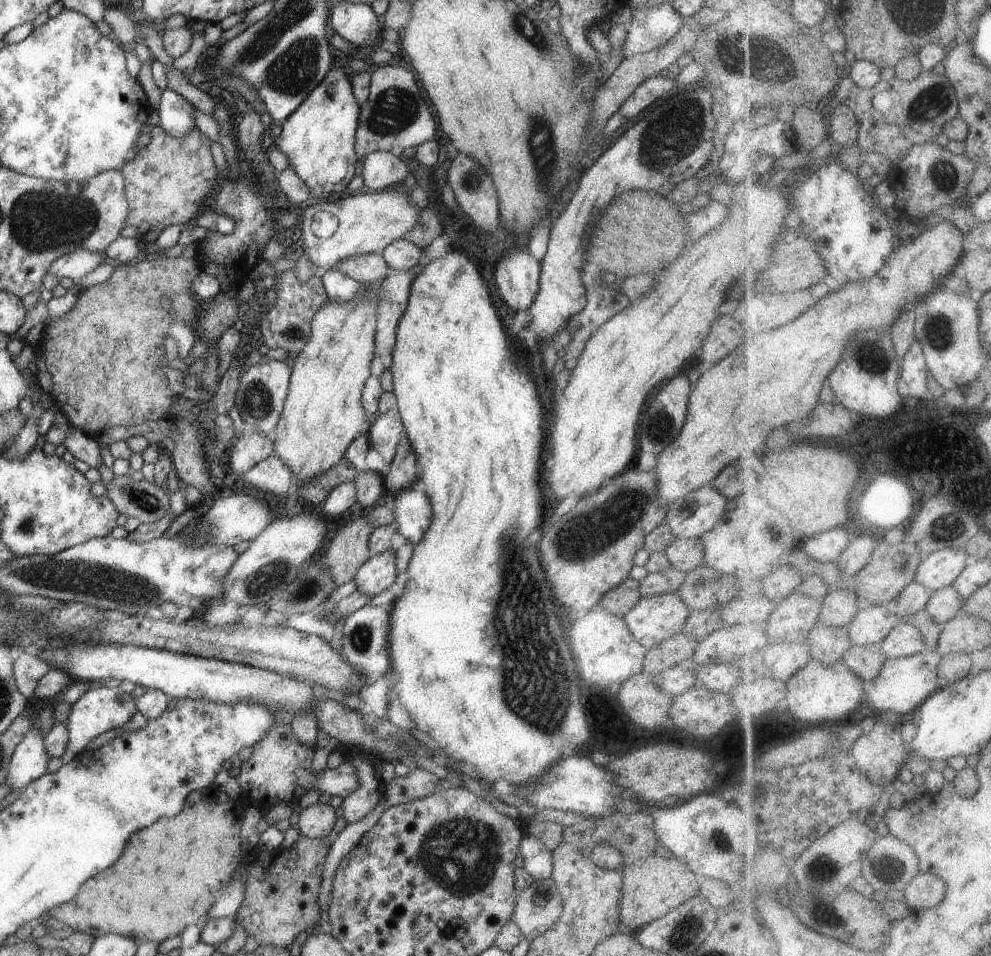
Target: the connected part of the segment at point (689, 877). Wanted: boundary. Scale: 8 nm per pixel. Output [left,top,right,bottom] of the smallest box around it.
[619,852,701,933]

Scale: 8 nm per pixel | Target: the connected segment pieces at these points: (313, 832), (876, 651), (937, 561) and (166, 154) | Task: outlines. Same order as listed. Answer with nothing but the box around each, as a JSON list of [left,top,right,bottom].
[[297,801,336,839],[846,644,884,680],[916,548,968,592],[124,122,218,248]]

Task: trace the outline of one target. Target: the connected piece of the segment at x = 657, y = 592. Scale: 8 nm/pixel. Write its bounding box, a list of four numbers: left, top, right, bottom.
[639,569,687,597]

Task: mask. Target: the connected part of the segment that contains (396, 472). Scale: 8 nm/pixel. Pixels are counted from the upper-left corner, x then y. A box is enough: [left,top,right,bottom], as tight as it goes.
[383,440,418,497]

